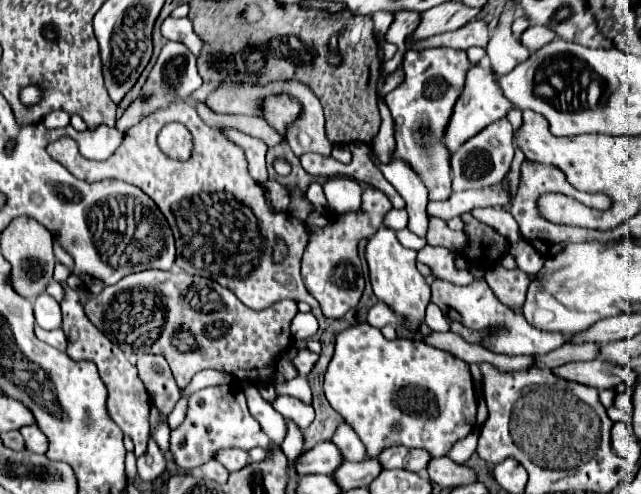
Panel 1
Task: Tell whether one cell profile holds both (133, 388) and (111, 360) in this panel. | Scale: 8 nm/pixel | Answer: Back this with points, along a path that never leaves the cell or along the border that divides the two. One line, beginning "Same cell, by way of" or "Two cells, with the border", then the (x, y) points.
Same cell, by way of (118, 379)

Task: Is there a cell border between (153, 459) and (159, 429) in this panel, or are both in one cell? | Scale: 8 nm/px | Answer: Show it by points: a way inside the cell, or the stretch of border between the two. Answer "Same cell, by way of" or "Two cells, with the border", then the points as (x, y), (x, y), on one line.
Two cells, with the border (150, 437), (154, 438), (159, 448), (163, 452), (165, 452)

